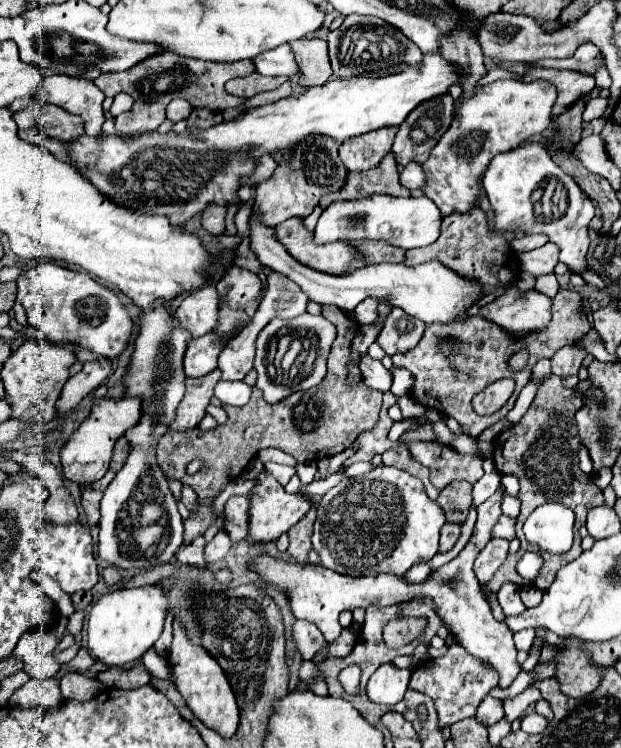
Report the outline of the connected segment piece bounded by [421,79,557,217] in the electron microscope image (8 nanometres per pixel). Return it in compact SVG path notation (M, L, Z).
M501 79L477 87L475 95L459 105L451 127L441 135L429 159L423 163L427 183L421 191L439 207L443 217L471 211L477 205L483 171L495 155L507 153L547 129L551 123L551 107L557 99L555 93L555 85L547 81L521 83Z

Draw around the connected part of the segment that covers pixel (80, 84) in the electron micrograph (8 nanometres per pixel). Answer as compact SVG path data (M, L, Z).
M49 75L43 77L33 97L43 99L45 103L55 103L69 113L81 115L85 121L85 133L89 137L103 135L101 127L105 123L105 115L101 103L105 95L103 91L99 91L99 87L95 87L93 81L67 75Z

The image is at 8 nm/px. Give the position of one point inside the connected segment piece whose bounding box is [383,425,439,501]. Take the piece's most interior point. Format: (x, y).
(399, 456)

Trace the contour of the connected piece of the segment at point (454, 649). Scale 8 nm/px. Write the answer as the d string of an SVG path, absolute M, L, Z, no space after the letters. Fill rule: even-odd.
M451 645L443 657L425 659L421 665L415 667L415 671L411 673L409 689L417 689L425 693L427 697L433 699L435 705L439 705L439 721L441 721L441 731L443 731L445 727L451 727L453 723L461 719L473 717L483 697L493 687L497 687L497 683L499 683L499 675L489 663L469 655L467 651L463 651L463 647Z

